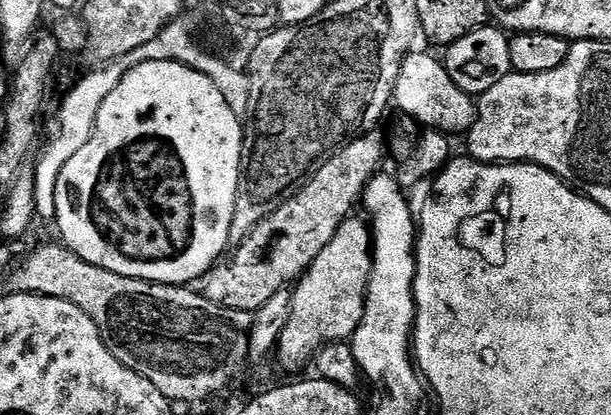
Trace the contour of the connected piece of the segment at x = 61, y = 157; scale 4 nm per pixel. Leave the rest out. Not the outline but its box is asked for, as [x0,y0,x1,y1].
[33,48,147,221]

